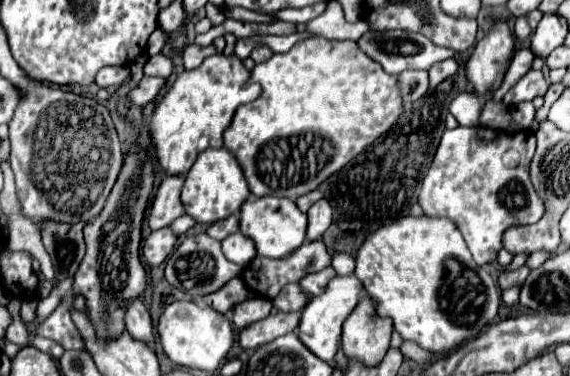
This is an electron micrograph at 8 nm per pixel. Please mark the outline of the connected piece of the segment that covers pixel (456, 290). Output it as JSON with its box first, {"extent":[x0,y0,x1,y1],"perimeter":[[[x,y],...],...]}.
{"extent":[354,214,500,352],"perimeter":[[[406,214],[406,216],[396,218],[394,222],[390,222],[390,224],[382,226],[382,228],[378,228],[378,232],[372,232],[372,234],[362,242],[362,246],[358,248],[354,274],[356,274],[356,278],[362,282],[366,294],[372,298],[372,302],[374,302],[378,314],[390,318],[390,320],[394,322],[394,330],[398,330],[404,340],[412,340],[412,342],[420,344],[424,350],[428,350],[428,352],[450,352],[450,350],[458,348],[462,342],[476,338],[476,336],[482,332],[482,328],[484,328],[488,322],[494,320],[494,316],[498,314],[498,306],[500,306],[500,290],[498,290],[496,282],[494,282],[492,276],[486,272],[486,268],[474,264],[474,260],[472,260],[472,256],[470,256],[470,250],[468,250],[468,246],[464,244],[464,238],[462,238],[460,230],[458,230],[448,218],[434,218],[434,216],[426,216],[426,214],[422,214],[422,216]]]}

